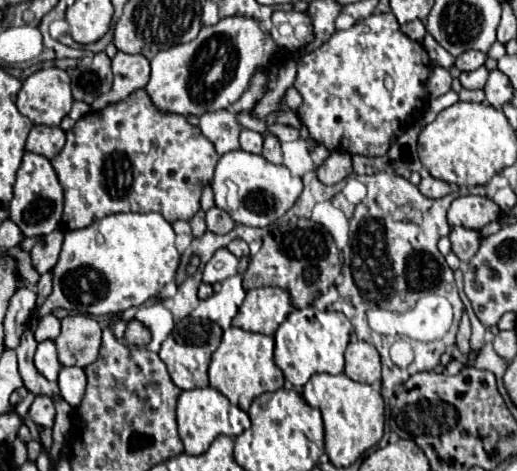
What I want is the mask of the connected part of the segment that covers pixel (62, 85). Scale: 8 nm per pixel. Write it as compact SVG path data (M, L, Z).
M45 68L31 74L17 96L17 108L33 124L59 126L73 104L69 76L59 68Z

